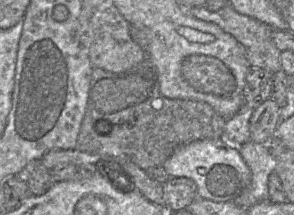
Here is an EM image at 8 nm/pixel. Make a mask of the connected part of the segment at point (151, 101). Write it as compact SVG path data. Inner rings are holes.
M146 57L122 73L93 68L76 149L89 154L124 157L147 170L162 166L182 145L196 140L220 138L225 123L226 119L208 103L170 99L162 95L157 69Z

